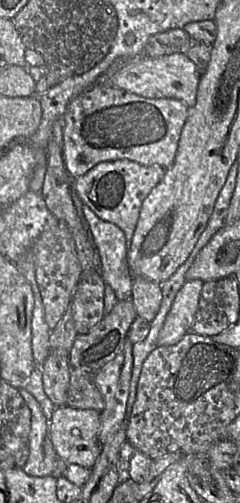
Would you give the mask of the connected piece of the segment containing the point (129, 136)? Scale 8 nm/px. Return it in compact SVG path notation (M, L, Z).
M110 82L97 83L76 96L64 114L63 158L68 172L75 178L107 161L129 160L141 165L160 165L169 169L177 154L189 107L177 99L149 99L116 88Z

